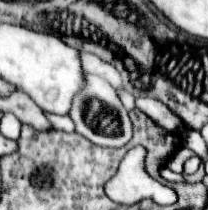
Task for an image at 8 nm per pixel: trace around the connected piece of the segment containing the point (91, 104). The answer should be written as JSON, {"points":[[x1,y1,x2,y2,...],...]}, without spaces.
{"points":[[86,75,82,93,78,93,78,97,74,97,74,105,70,107,68,115,74,121,76,133,90,139,94,145,122,147,132,137,132,123,130,123,128,111,124,109,122,101,118,99,112,85,106,81,96,81,96,75]]}

